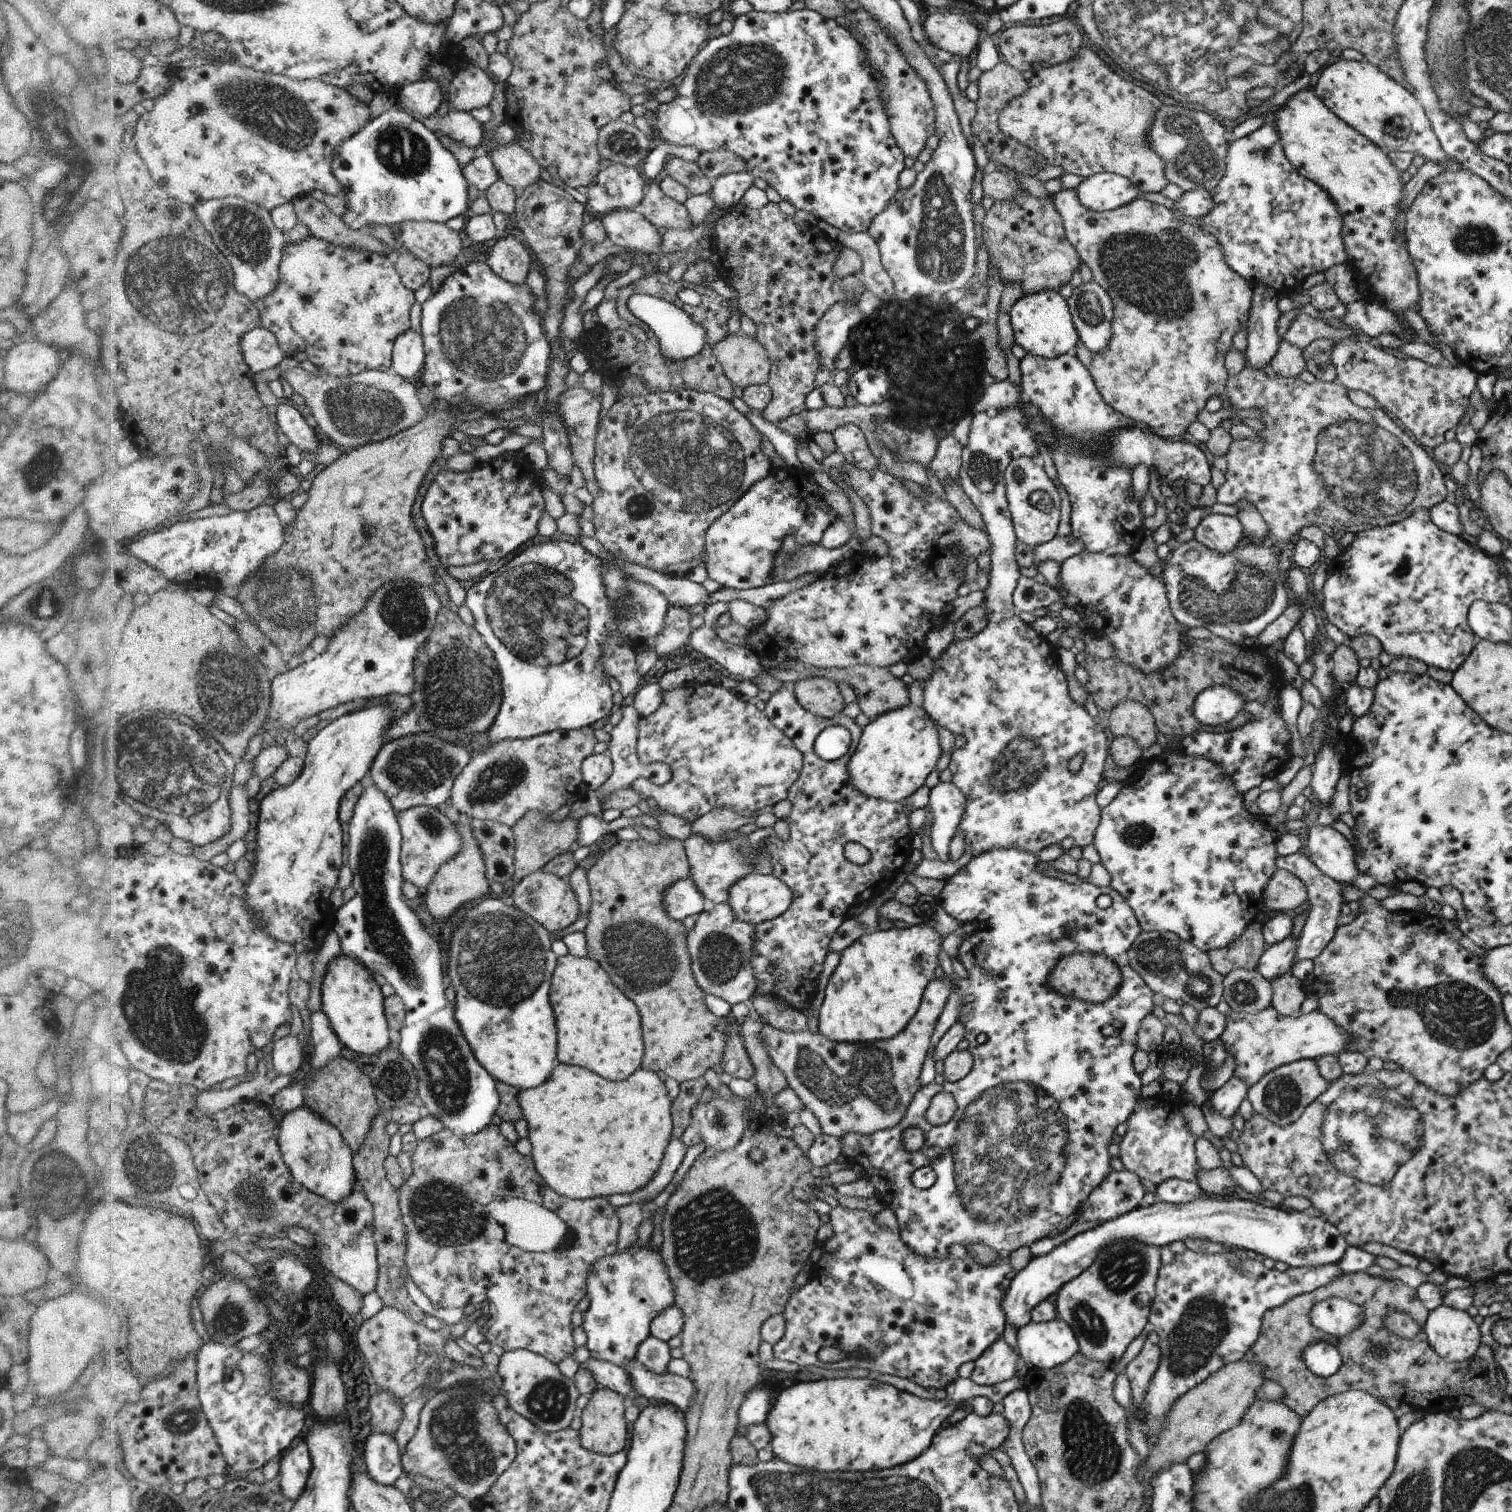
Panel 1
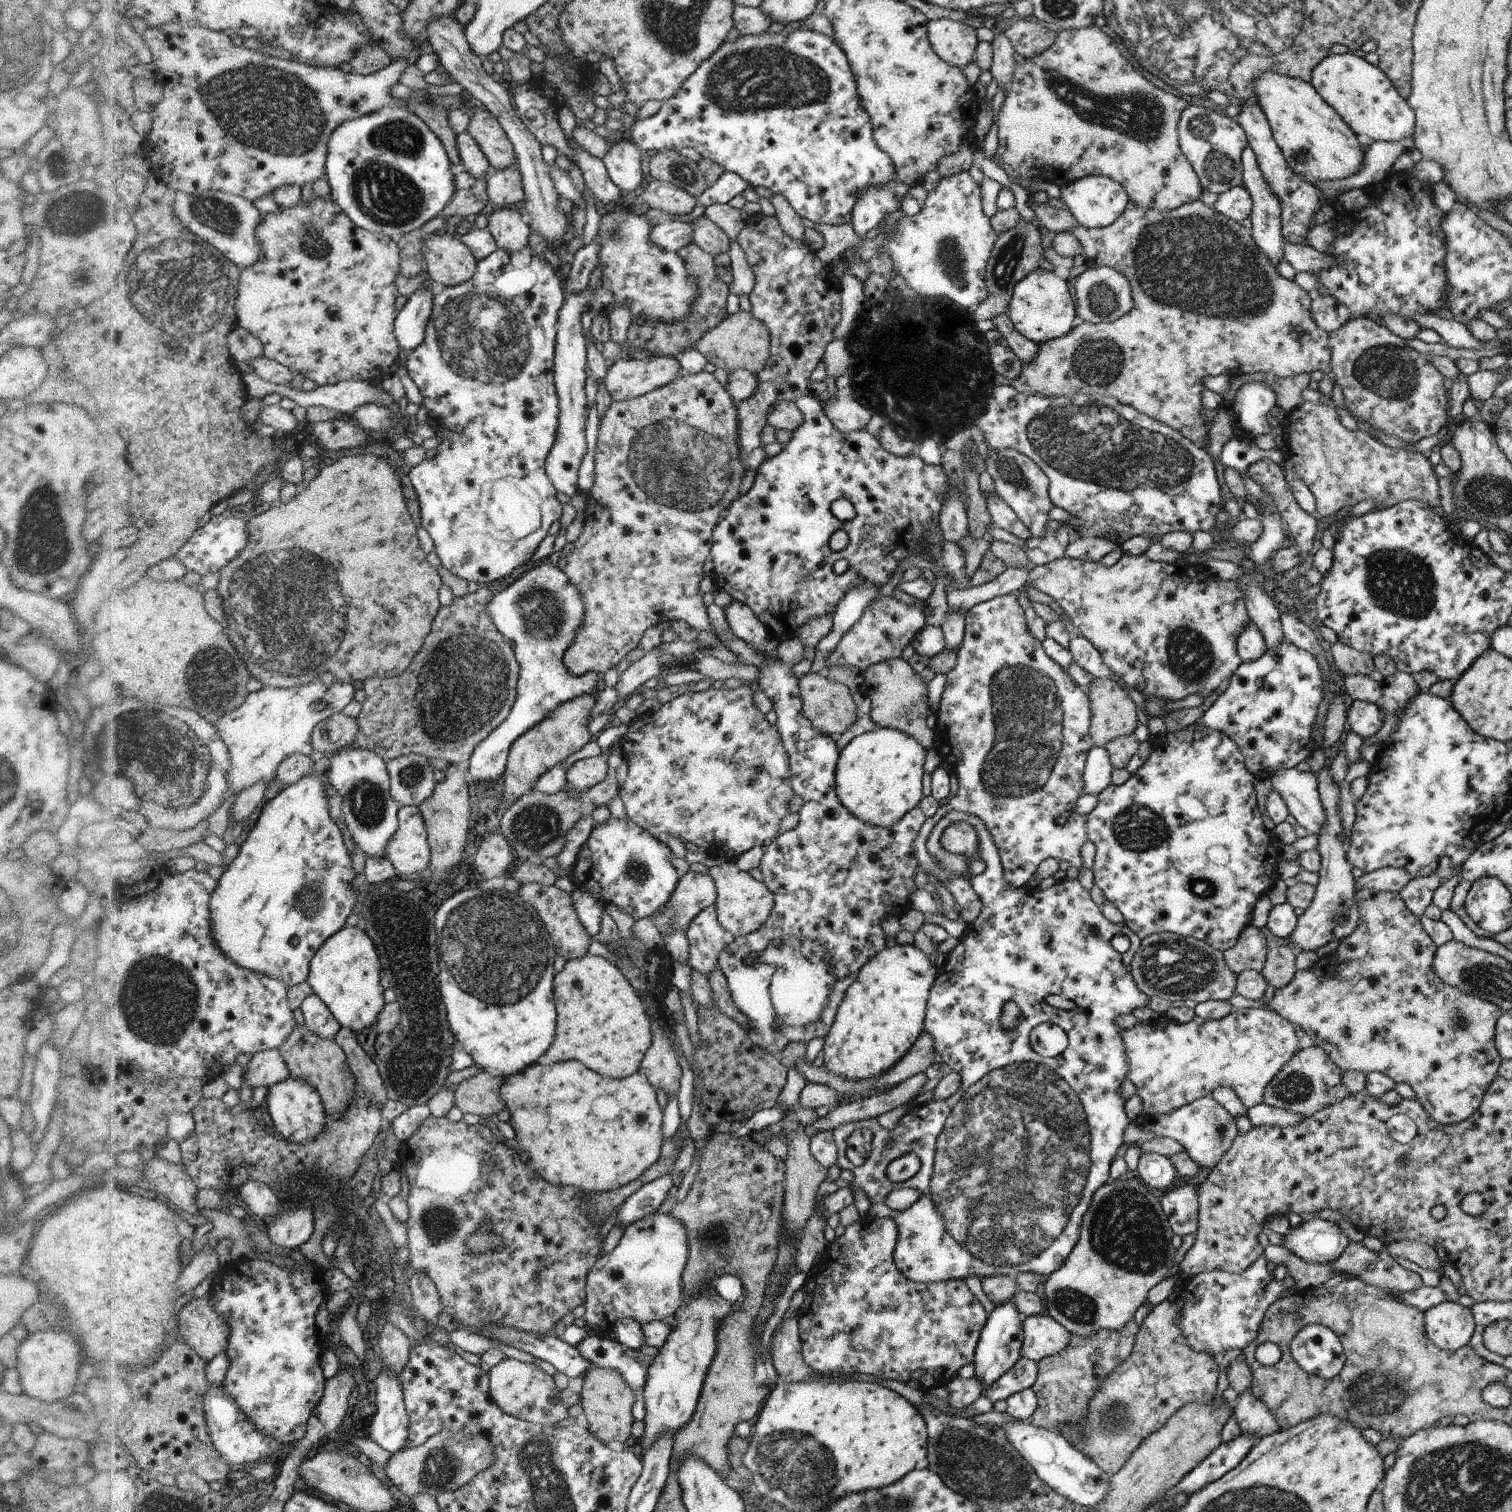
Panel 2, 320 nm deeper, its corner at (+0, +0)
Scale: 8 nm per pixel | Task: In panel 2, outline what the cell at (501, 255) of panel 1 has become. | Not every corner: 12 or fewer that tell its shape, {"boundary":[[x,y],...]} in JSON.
{"boundary":[[507,207],[491,213],[487,229],[497,248],[528,246],[525,216]]}

